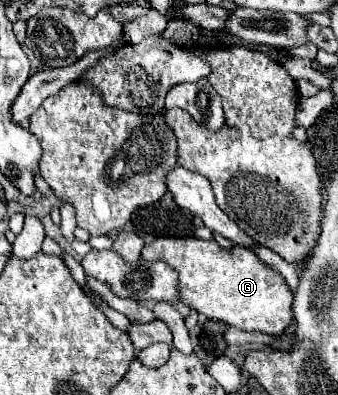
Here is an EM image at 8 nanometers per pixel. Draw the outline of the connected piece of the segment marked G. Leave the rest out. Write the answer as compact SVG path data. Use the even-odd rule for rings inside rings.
M159 237L143 247L141 257L169 263L179 273L181 301L209 319L223 321L241 331L259 331L267 335L281 335L293 321L293 293L287 281L245 247L221 249L213 239Z

